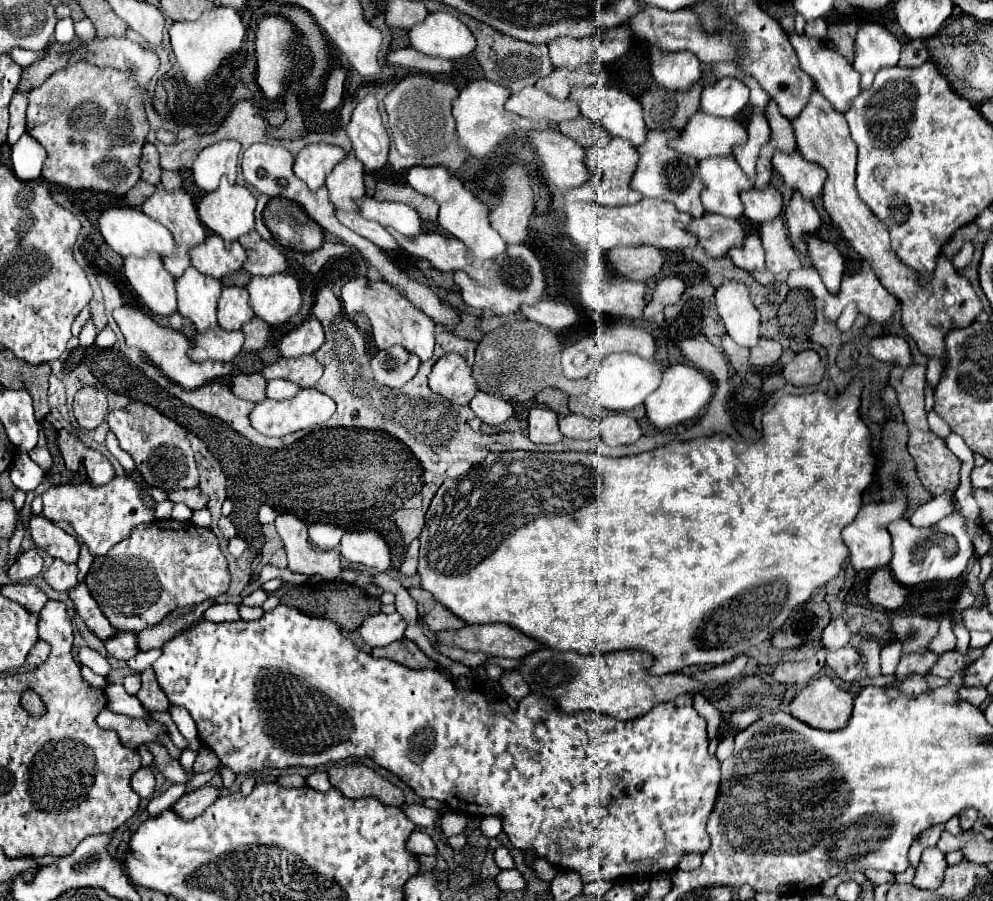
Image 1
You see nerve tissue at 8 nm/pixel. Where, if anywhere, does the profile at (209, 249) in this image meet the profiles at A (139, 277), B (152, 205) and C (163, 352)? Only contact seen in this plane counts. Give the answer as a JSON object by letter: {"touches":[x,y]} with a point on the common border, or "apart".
{"A":"apart","B":{"touches":[195,246]},"C":"apart"}

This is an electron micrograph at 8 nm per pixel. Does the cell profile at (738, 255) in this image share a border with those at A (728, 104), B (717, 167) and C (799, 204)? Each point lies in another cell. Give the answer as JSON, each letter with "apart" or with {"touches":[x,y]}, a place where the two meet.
{"A":"apart","B":"apart","C":"apart"}

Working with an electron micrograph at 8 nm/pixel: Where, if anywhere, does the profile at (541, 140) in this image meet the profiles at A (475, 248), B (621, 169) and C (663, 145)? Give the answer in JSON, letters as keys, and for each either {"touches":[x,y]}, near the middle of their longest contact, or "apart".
{"A":"apart","B":{"touches":[588,170]},"C":"apart"}

